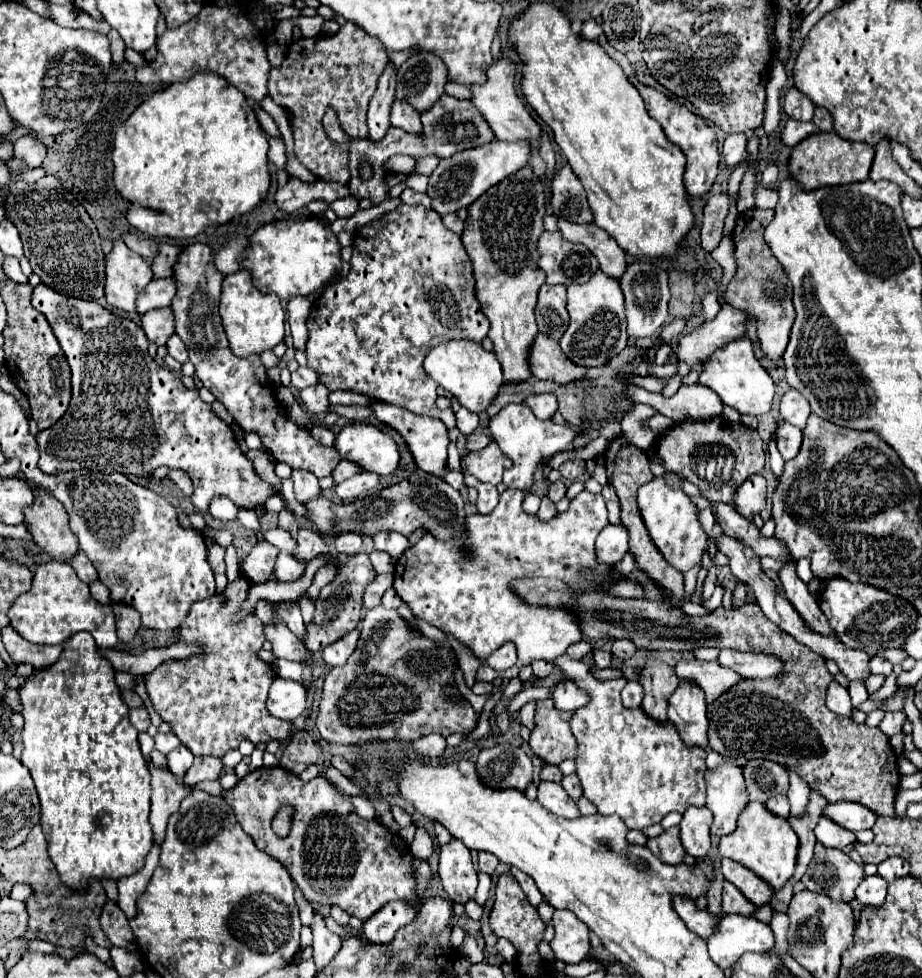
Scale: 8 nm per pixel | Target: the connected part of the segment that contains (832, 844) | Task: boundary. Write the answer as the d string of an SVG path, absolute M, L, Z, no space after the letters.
M822 816L818 826L814 828L814 834L816 834L816 840L822 842L824 846L828 848L844 848L848 846L850 842L856 840L856 836L850 832L850 830L844 830L842 826L838 826L836 822L832 822L830 818Z

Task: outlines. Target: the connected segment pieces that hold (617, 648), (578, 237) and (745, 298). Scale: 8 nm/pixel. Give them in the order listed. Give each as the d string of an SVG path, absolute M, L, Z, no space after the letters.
M614 640L614 644L612 644L612 654L616 658L624 660L624 658L630 658L634 652L636 652L636 646L628 640Z
M558 220L558 228L566 240L584 244L598 258L600 270L606 276L620 278L624 274L624 270L626 270L624 256L626 254L596 224L592 224L592 222L590 224L572 224L568 220Z
M752 208L738 218L734 234L732 234L732 240L736 246L738 270L726 288L724 300L726 304L740 308L758 318L760 346L764 354L780 366L782 364L780 356L788 344L790 328L796 314L792 306L792 288L790 288L790 282L786 280L782 266L774 260L772 252L768 252L768 244L764 242L764 238L756 236L764 232L764 228L772 222L772 218L774 218L774 210L760 210L760 208Z

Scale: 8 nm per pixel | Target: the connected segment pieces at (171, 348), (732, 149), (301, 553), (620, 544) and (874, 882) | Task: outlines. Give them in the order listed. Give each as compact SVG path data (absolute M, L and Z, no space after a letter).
M176 334L168 340L166 348L168 348L168 354L170 354L174 360L178 360L178 362L182 362L182 364L188 360L188 350L186 350L184 342L182 342Z
M742 132L726 136L722 154L724 154L728 166L736 166L736 164L740 164L746 158L746 154L748 154L746 152L746 144L748 144L748 140L746 140L746 136Z
M298 528L296 540L298 540L298 548L294 552L294 558L310 562L318 554L328 554L328 562L336 560L336 556L332 554L332 550L322 542L322 538L316 532L306 530L306 528Z
M622 524L606 526L596 540L596 556L600 562L614 566L628 552L628 530Z
M874 874L874 876L864 876L862 884L856 888L856 898L858 902L872 904L872 906L882 906L886 900L886 890L888 890L888 882Z

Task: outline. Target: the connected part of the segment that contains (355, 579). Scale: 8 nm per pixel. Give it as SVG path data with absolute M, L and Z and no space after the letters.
M360 552L356 556L352 556L350 560L346 560L340 566L338 576L334 578L334 582L330 582L328 586L324 586L320 590L320 596L316 600L316 610L314 610L314 620L310 624L306 624L306 634L304 634L304 646L310 652L320 652L326 646L334 644L336 640L340 640L342 636L346 636L348 632L352 632L358 622L360 622L360 608L362 608L362 592L364 588L374 582L376 572L370 564L368 554Z

